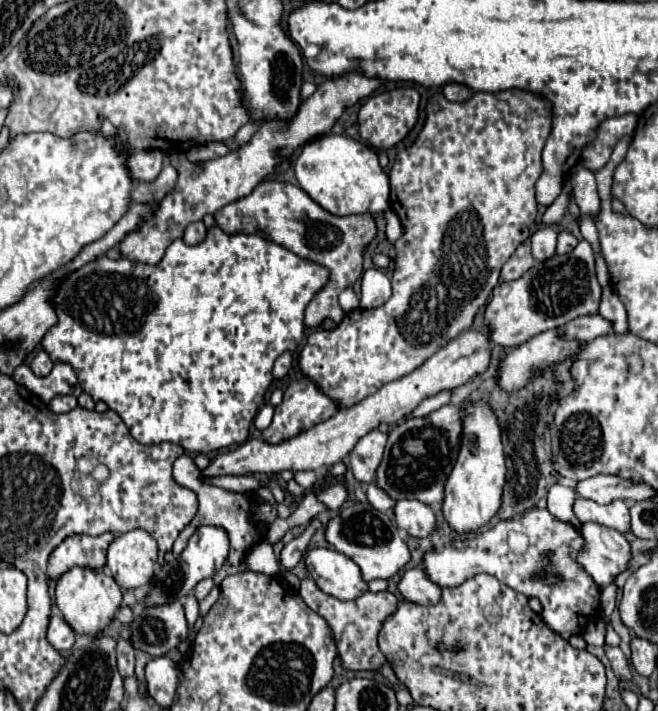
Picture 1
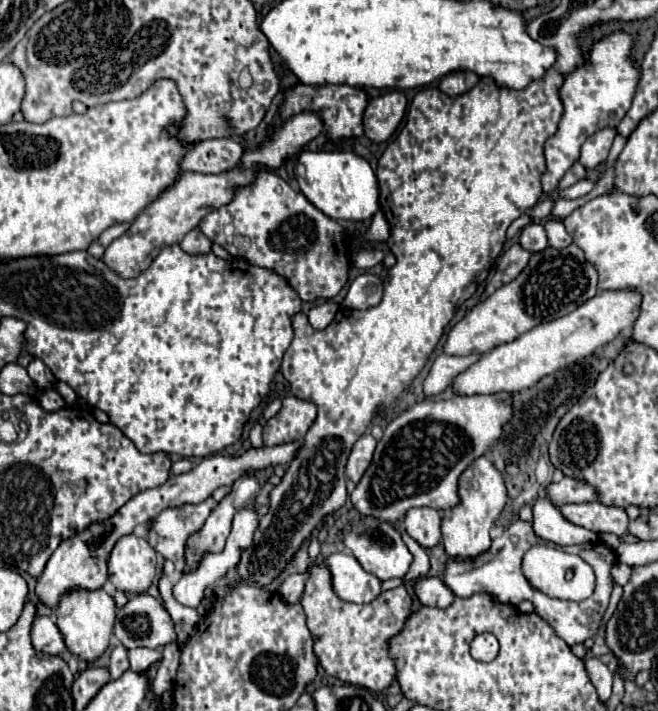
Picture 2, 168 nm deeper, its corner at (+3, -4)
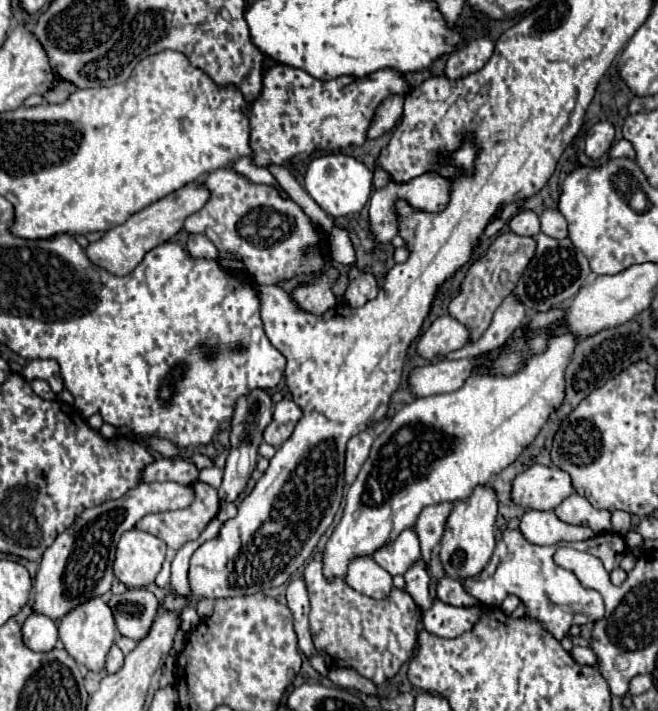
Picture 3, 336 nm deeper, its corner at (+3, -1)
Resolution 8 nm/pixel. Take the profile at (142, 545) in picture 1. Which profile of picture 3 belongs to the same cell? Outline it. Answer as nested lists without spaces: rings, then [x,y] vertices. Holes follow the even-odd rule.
[[[130,529],[120,537],[114,559],[114,575],[128,589],[148,587],[154,583],[164,555],[166,543],[162,539],[138,529]]]

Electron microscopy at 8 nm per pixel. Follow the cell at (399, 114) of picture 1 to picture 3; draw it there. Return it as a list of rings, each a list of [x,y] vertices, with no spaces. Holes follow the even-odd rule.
[[[390,95],[388,99],[384,99],[370,123],[368,139],[378,139],[386,131],[390,131],[402,115],[402,105],[404,105],[404,95]]]

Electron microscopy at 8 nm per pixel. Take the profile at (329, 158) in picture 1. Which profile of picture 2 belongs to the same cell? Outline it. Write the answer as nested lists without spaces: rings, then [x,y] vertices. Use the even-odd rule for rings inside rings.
[[[302,152],[300,164],[304,164],[304,168],[306,168],[304,178],[298,176],[300,190],[326,216],[330,216],[334,220],[366,220],[366,218],[372,218],[374,212],[378,210],[376,174],[364,158],[350,154],[350,152]]]

